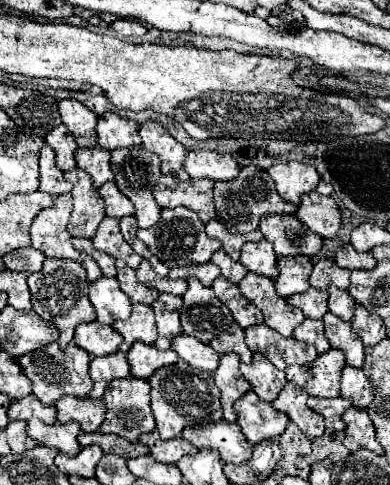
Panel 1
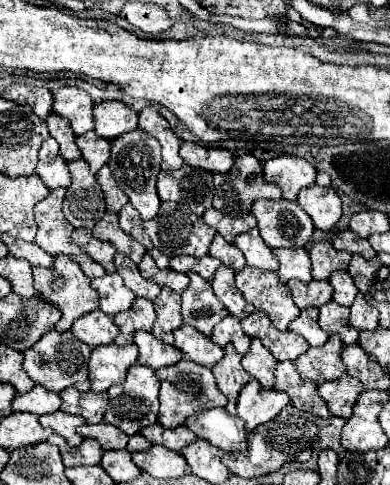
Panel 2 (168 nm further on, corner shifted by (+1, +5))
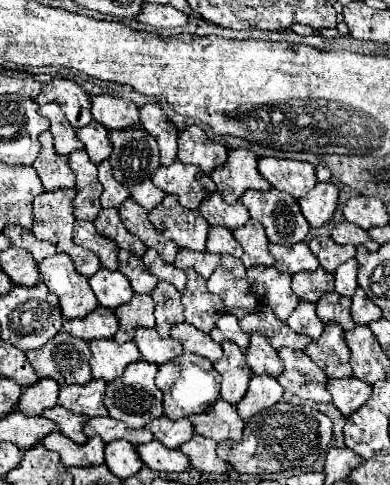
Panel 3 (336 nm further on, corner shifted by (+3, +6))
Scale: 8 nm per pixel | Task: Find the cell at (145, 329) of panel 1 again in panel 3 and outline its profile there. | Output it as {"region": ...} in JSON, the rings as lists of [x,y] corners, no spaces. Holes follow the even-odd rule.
{"region":[[[133,294],[133,298],[127,304],[121,304],[119,308],[115,308],[115,314],[119,318],[119,330],[115,334],[115,340],[129,342],[137,326],[153,328],[155,326],[153,306],[155,304],[149,294]]]}

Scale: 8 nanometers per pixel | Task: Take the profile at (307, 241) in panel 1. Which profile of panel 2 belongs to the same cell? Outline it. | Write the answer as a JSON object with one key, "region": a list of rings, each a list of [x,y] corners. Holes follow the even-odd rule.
{"region":[[[257,199],[253,203],[251,213],[257,219],[257,227],[265,243],[275,247],[305,247],[311,239],[315,227],[311,217],[293,201],[271,201],[271,199]],[[281,209],[283,215],[281,215]]]}

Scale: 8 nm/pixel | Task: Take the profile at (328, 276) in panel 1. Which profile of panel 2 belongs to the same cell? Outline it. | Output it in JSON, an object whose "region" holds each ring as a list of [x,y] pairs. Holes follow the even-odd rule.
{"region":[[[315,243],[309,249],[311,263],[313,263],[313,279],[329,279],[333,271],[347,271],[351,255],[347,251],[333,249],[331,243]]]}

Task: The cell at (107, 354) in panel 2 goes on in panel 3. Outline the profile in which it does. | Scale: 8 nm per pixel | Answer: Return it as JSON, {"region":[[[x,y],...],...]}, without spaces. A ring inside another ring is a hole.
{"region":[[[101,338],[89,342],[91,348],[91,372],[95,378],[111,382],[119,378],[127,364],[141,360],[141,352],[135,342],[117,344],[113,338]]]}

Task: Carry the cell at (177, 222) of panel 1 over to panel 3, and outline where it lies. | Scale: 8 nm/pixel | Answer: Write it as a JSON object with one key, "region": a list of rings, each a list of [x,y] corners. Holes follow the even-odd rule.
{"region":[[[167,194],[161,204],[149,212],[149,220],[165,238],[173,240],[179,248],[205,252],[209,222],[199,214],[199,210],[181,208],[173,194]]]}

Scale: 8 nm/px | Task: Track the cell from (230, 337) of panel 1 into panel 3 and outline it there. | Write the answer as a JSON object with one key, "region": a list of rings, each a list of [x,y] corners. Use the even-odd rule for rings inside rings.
{"region":[[[223,314],[223,316],[217,320],[215,328],[211,330],[211,338],[213,338],[217,344],[221,344],[221,342],[225,342],[225,340],[231,340],[231,342],[235,342],[239,348],[243,348],[243,350],[249,346],[249,334],[241,332],[239,320],[237,320],[233,314]]]}

